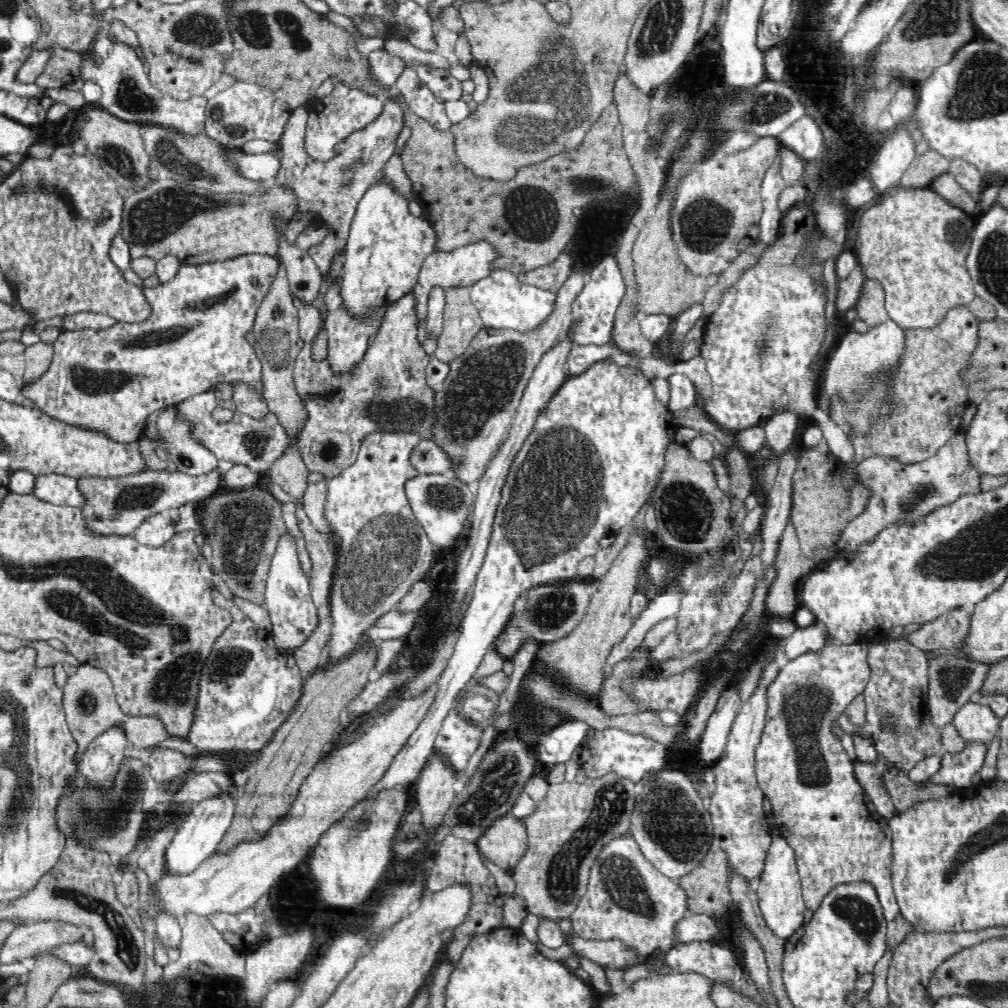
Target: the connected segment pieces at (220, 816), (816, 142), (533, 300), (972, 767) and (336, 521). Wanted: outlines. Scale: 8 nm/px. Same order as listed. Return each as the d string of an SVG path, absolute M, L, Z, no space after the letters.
M212 797L194 804L192 810L186 814L185 821L176 830L170 845L167 847L166 859L167 872L165 876L186 876L194 872L206 858L216 851L222 843L223 837L231 826L236 800L232 797Z
M808 115L791 124L783 134L783 142L794 151L798 150L803 160L814 162L820 158L824 141L823 133Z
M498 268L484 278L476 280L469 287L469 293L485 327L495 330L510 329L521 332L521 334L538 330L538 326L551 315L557 295L557 292L550 292L535 285L520 282L517 275L512 274L511 269L506 268Z
M967 742L965 749L957 753L941 752L941 767L930 778L931 784L952 784L956 787L969 787L972 776L984 764L987 746Z
M378 432L361 442L358 456L350 467L327 482L325 517L336 536L334 572L328 592L328 618L332 620L332 632L328 640L326 666L336 664L353 651L365 647L366 632L378 618L398 607L398 601L414 588L414 583L426 578L432 562L438 562L436 549L426 531L414 516L410 506L406 483L421 474L414 467L412 452L421 438L410 432Z

